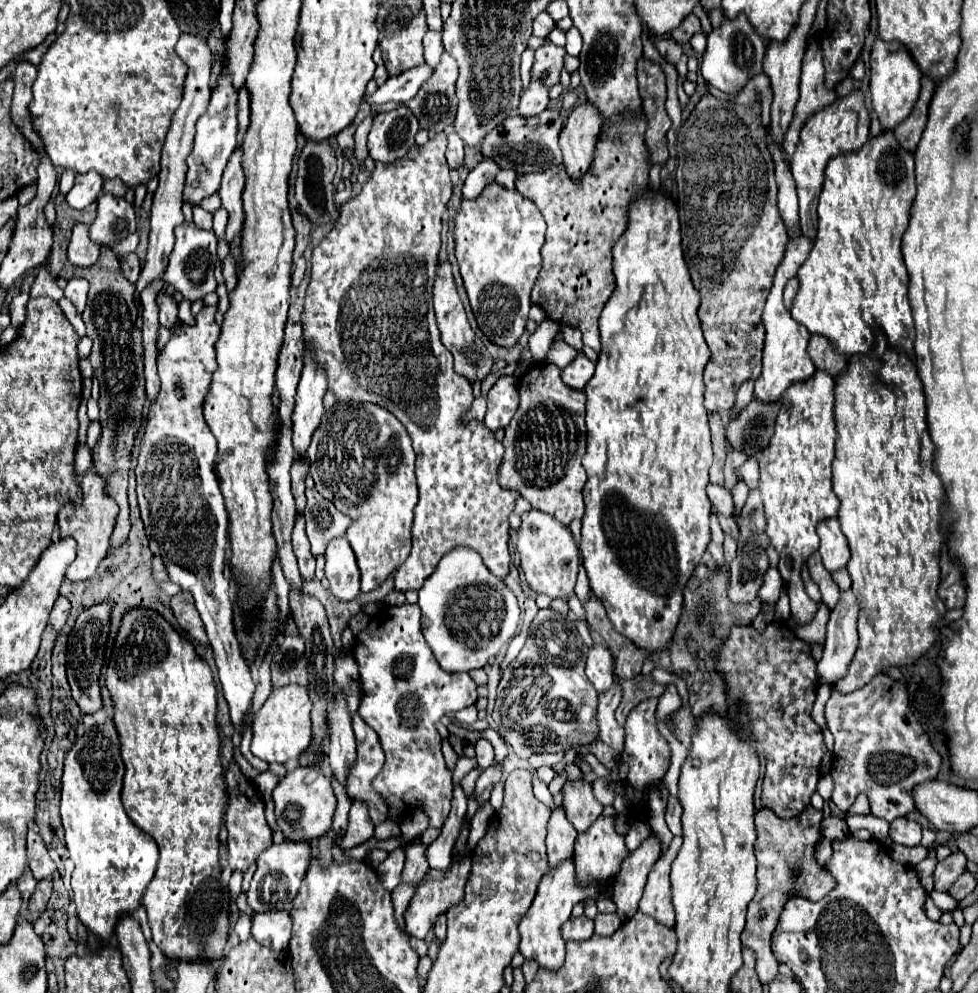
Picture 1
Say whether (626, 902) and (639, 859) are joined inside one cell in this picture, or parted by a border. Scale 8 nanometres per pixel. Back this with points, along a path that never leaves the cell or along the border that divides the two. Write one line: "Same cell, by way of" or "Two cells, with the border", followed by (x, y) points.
Same cell, by way of (635, 872)

